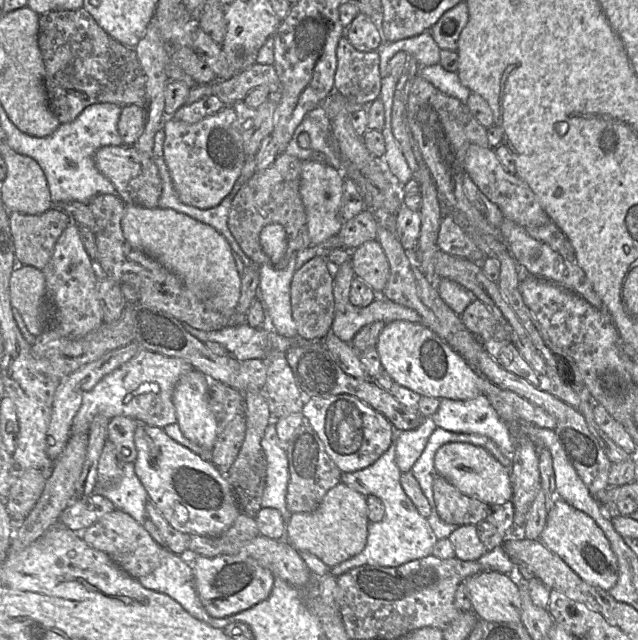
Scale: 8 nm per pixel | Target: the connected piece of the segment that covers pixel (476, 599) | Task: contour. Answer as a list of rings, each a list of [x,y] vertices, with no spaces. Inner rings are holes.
[[[482,571],[466,578],[462,585],[469,594],[472,611],[479,619],[521,623],[521,595],[510,574]]]

